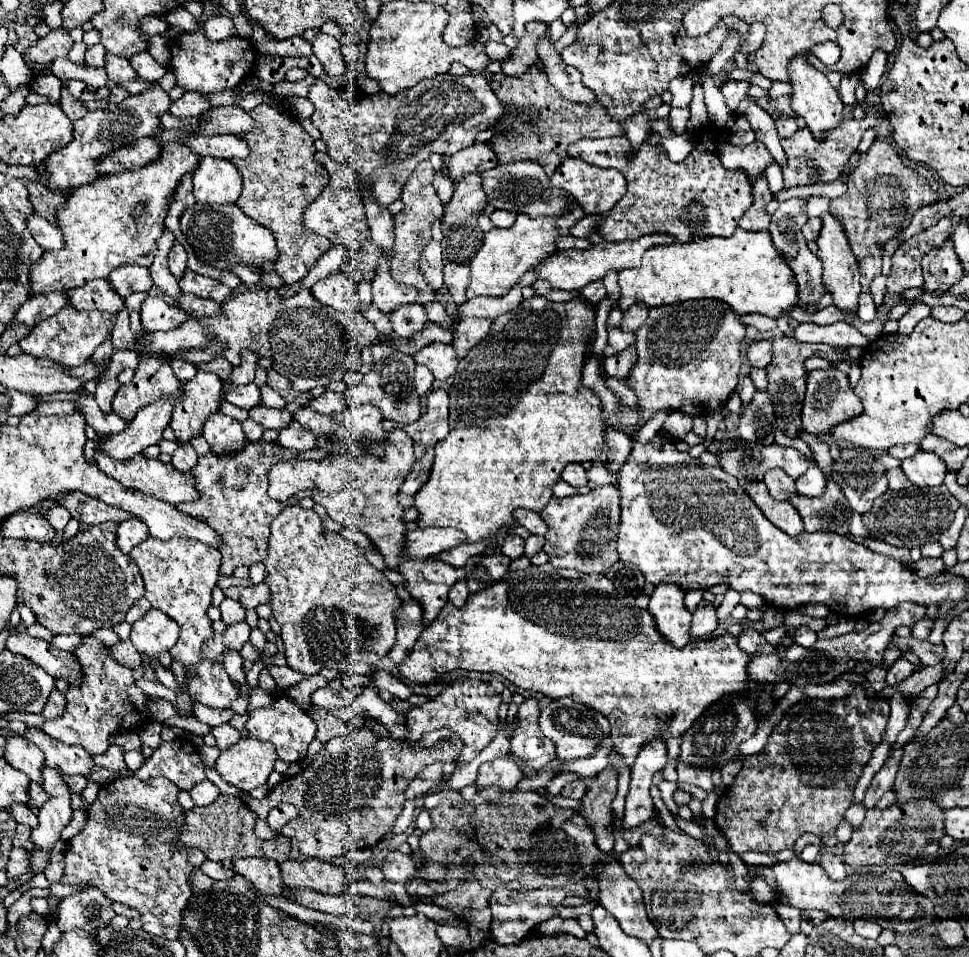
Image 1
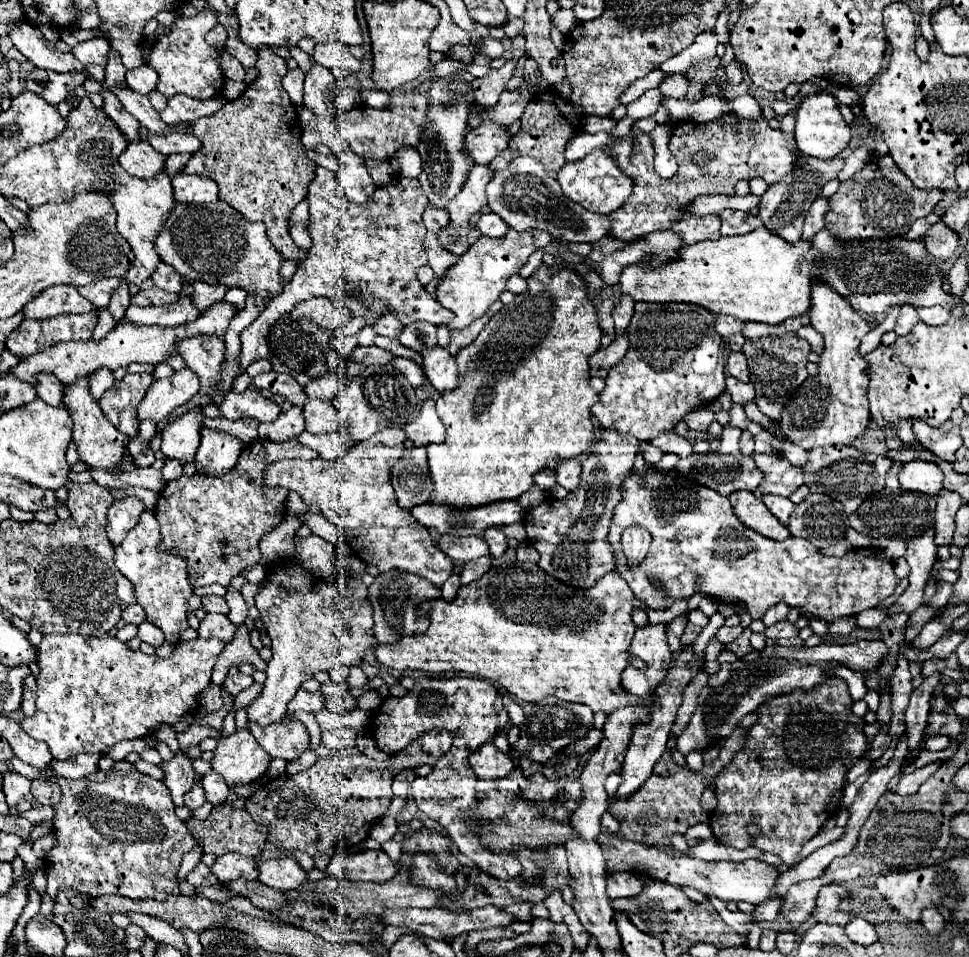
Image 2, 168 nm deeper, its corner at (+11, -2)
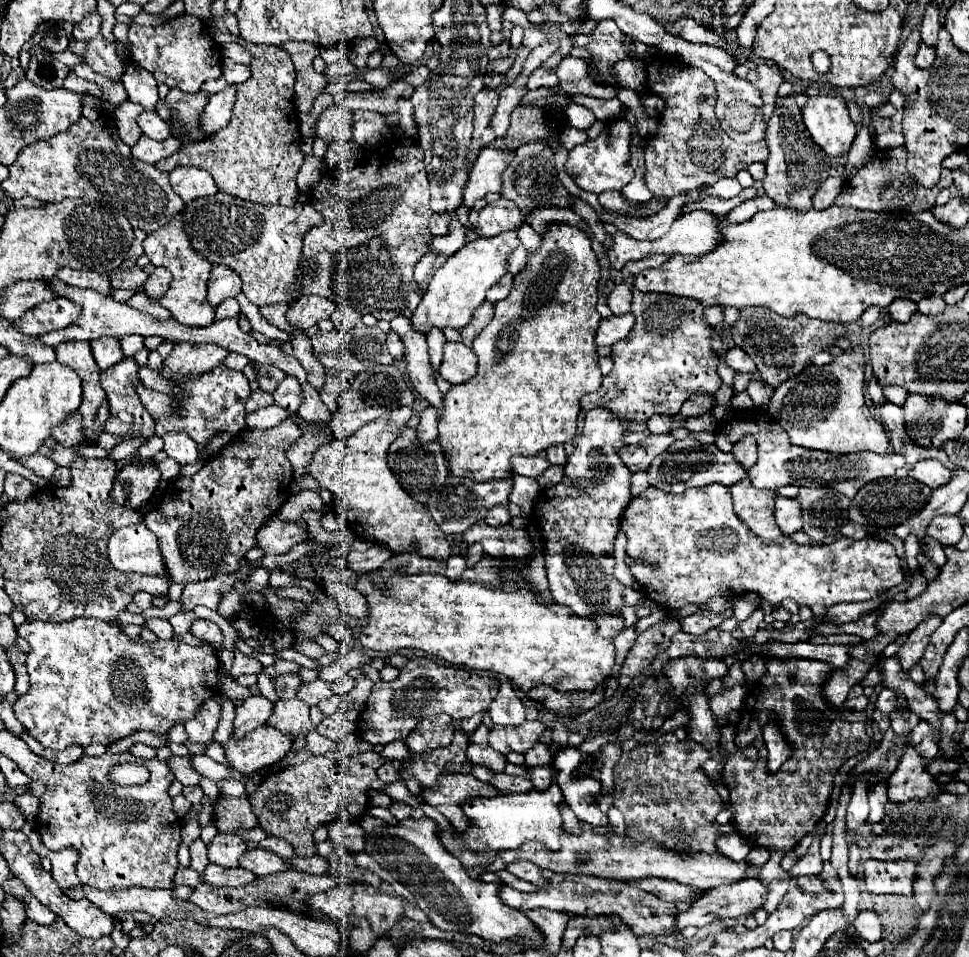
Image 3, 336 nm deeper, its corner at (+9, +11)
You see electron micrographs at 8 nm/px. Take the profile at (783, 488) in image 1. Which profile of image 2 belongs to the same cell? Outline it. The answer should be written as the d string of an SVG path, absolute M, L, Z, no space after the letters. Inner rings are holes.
M760 495L760 499L764 501L764 505L772 511L772 515L776 515L782 523L788 523L790 513L794 511L794 503L788 497L780 497L780 495Z

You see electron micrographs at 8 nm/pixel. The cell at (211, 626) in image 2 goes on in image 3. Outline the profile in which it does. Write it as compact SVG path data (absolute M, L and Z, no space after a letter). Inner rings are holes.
M194 620L190 632L192 632L198 640L208 642L208 644L212 644L212 646L220 646L222 640L224 640L222 630L220 630L214 622L208 622L208 620Z

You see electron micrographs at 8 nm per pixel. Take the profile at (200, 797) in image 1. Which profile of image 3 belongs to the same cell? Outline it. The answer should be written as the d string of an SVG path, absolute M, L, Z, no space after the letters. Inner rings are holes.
M184 786L182 790L182 796L190 802L190 804L200 804L204 794L202 794L202 788L200 786Z

